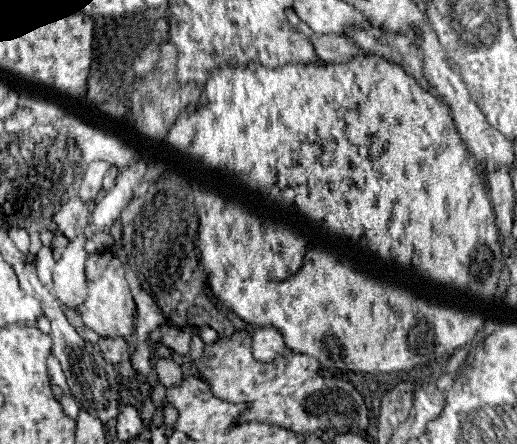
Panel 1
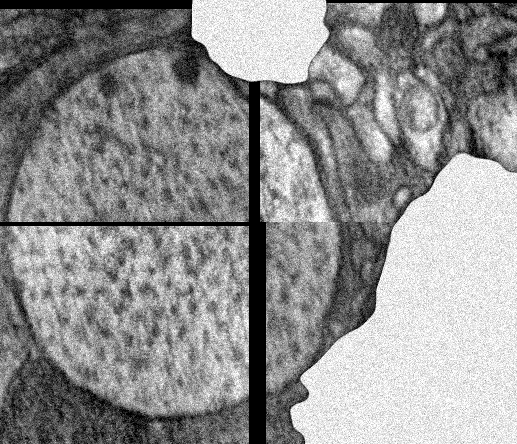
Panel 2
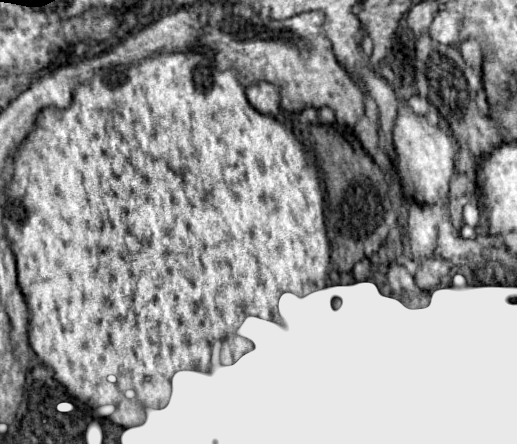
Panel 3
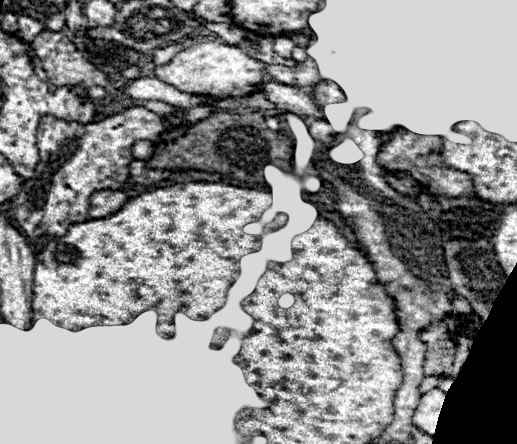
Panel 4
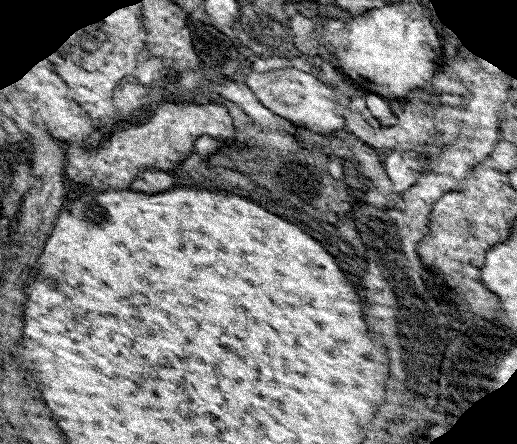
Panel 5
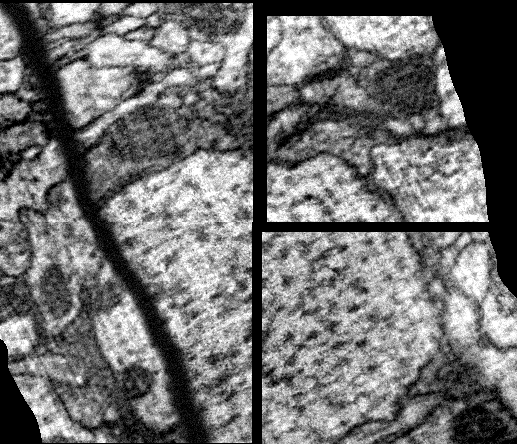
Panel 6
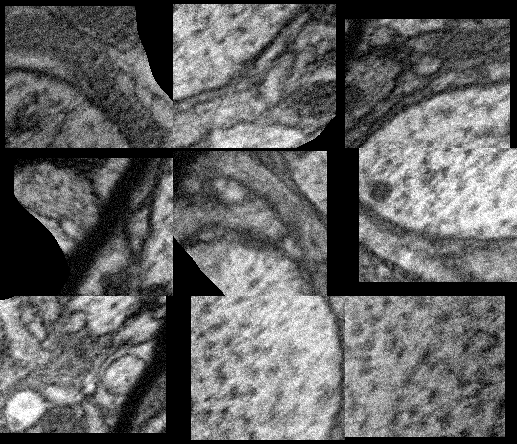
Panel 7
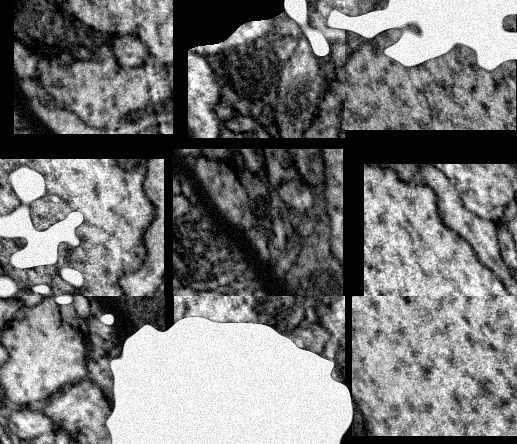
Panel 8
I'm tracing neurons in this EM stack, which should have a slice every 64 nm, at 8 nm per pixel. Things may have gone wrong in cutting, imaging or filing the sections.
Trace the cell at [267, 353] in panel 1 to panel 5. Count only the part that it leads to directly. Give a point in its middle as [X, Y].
[151, 180]

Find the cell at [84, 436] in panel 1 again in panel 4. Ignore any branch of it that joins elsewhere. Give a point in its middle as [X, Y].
[100, 12]

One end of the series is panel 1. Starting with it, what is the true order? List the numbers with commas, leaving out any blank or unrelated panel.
1, 6, 8, 3, 4, 5, 2, 7

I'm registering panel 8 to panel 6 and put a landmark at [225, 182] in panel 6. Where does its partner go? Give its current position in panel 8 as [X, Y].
[371, 358]

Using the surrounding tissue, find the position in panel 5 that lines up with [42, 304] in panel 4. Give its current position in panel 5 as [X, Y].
[53, 247]

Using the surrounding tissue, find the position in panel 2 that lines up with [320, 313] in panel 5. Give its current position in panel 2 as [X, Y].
[293, 287]

